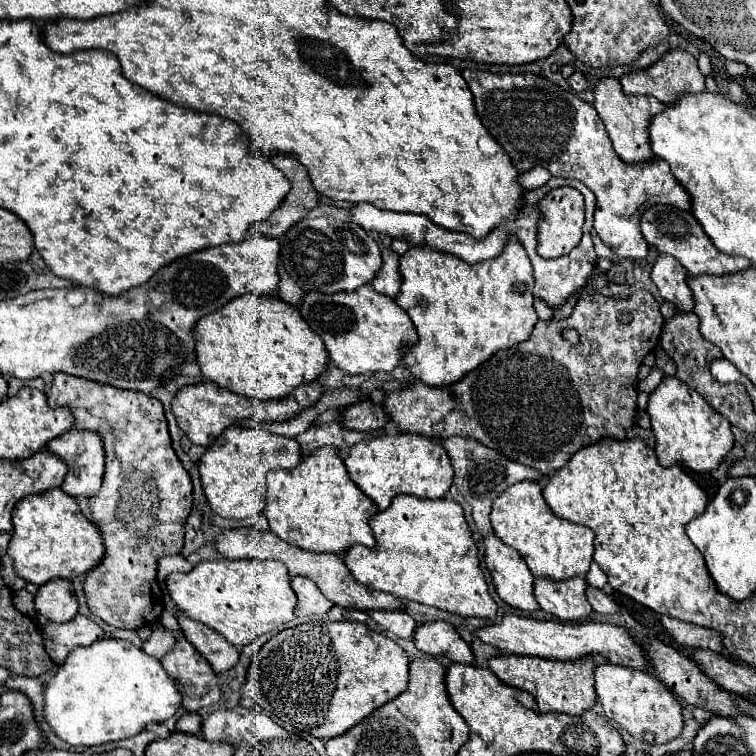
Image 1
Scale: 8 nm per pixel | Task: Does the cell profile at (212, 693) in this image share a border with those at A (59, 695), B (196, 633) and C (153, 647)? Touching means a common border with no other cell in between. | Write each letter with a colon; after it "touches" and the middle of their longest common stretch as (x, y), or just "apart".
A: touches (175, 679)
B: touches (198, 651)
C: touches (171, 635)

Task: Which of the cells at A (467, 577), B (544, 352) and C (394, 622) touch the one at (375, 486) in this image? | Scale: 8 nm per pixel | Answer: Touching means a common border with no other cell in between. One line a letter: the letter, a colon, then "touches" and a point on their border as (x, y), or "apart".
A: touches (413, 495)
B: touches (421, 435)
C: apart

